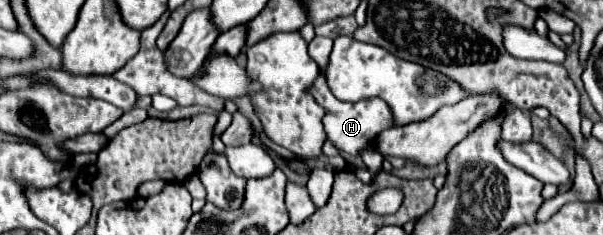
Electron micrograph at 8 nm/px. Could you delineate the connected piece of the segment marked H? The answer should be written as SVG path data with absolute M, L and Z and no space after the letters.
M317 76L317 80L309 88L309 94L315 98L315 102L319 106L323 106L327 110L327 114L323 118L325 134L327 134L327 140L331 140L333 146L339 152L345 152L345 154L351 154L351 156L359 156L361 150L375 146L377 136L383 130L395 126L395 118L393 118L389 106L381 98L367 98L367 100L359 100L359 102L341 102L329 92L323 76Z

